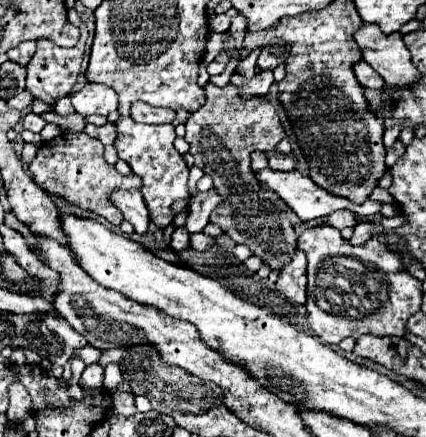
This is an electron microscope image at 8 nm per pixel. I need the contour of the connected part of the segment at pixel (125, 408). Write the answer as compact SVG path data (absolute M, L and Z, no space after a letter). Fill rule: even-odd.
M113 393L113 411L115 413L121 413L125 417L135 415L137 409L135 409L133 399L135 399L133 393Z

